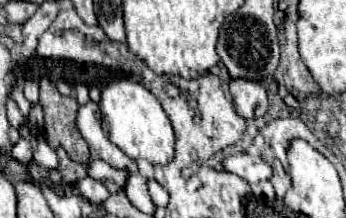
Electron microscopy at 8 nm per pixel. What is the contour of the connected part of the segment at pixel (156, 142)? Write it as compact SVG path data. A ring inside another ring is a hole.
M113 80L101 88L103 132L131 160L145 158L151 164L169 164L175 158L175 132L159 100L141 84L131 80Z

